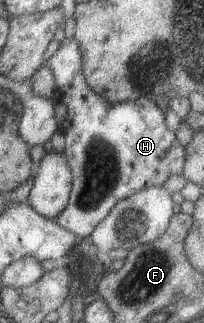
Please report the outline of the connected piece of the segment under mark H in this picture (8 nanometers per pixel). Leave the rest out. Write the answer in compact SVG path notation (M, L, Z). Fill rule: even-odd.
M74 36L61 43L58 52L48 59L48 64L56 77L59 96L68 108L70 125L65 132L64 153L68 157L75 176L73 193L68 206L55 218L55 221L73 228L84 240L90 238L96 227L107 218L120 200L131 197L146 187L165 185L170 175L184 172L187 163L187 147L182 146L178 136L168 128L166 113L153 98L142 96L138 100L112 103L100 96L88 84L84 72L83 52Z

